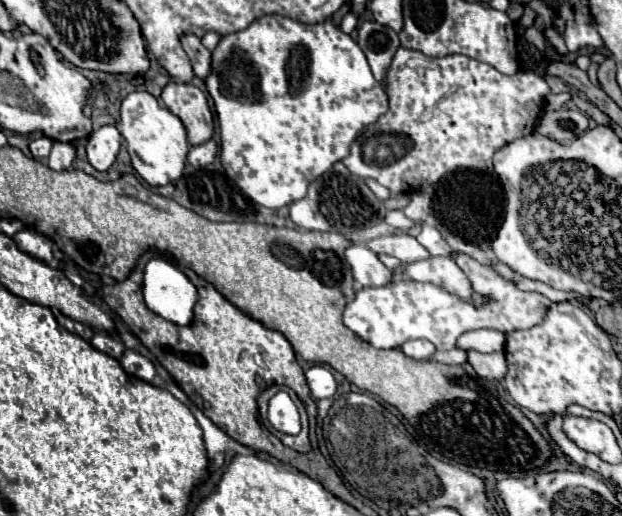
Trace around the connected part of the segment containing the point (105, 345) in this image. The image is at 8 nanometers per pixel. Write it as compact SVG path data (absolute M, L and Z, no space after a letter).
M97 332L91 338L91 346L97 348L99 352L103 352L103 354L115 358L115 360L119 360L119 356L123 356L123 350L125 350L121 340L117 340L117 338L113 338L113 336L105 334L105 332Z

